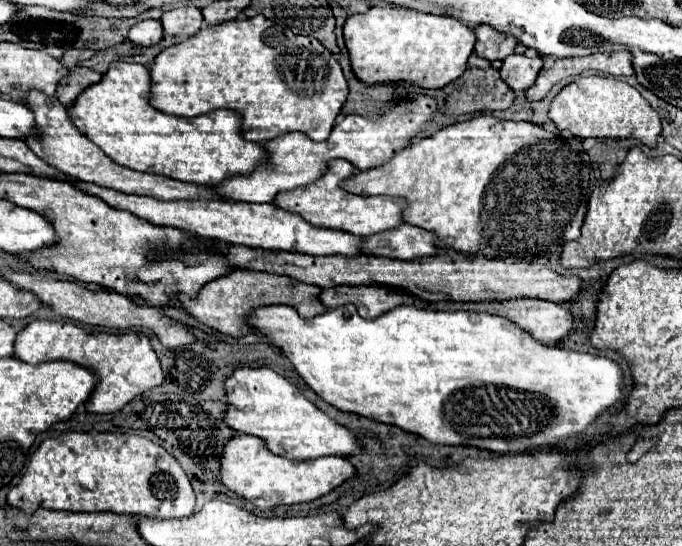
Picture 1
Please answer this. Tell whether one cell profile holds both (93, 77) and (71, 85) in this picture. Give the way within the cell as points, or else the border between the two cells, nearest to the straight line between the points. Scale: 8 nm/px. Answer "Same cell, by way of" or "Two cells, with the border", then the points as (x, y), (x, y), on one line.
Same cell, by way of (81, 78)

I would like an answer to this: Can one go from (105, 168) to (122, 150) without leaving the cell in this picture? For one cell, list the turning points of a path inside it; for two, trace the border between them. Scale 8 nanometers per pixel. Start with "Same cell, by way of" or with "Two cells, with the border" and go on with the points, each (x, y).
Two cells, with the border (73, 123), (86, 138), (89, 138), (96, 146), (99, 146), (100, 150), (116, 162), (116, 164), (131, 168), (132, 170), (170, 178)

